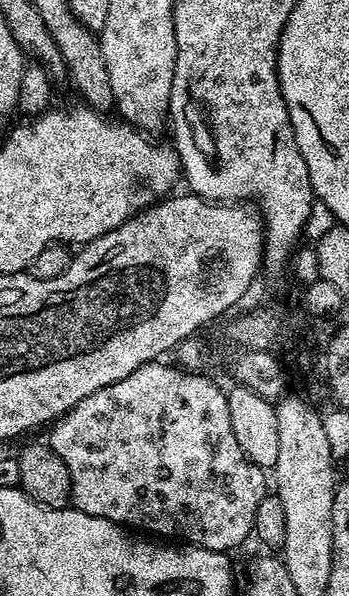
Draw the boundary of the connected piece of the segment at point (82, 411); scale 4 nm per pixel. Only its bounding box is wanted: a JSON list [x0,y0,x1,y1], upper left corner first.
[48,361,268,553]

